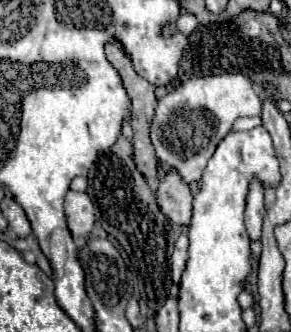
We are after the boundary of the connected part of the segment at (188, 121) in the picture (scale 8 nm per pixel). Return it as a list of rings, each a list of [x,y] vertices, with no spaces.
[[[224,72],[208,78],[192,78],[158,100],[156,116],[150,126],[150,140],[156,148],[156,156],[164,164],[176,168],[188,184],[202,178],[206,162],[214,154],[220,140],[232,130],[234,120],[242,116],[260,116],[260,110],[262,100],[256,86],[244,74]]]

